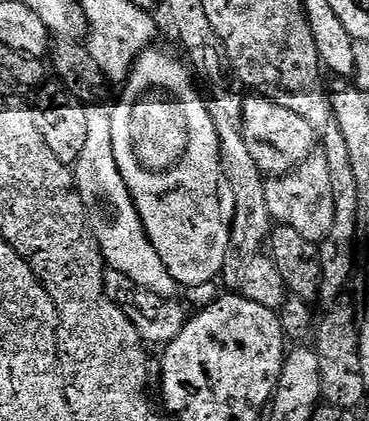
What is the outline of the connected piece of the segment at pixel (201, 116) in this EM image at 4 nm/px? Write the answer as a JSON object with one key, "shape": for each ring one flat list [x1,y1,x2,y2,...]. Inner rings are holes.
{"shape":[[147,47,142,50,142,53,136,58,134,64,132,64,130,68,130,73,127,76,127,80,123,82,121,85,121,92,118,94,117,99,120,101,135,101,135,93,139,93,139,97,143,97,143,93,147,93,147,89,156,89,156,87,162,87,162,89,171,89,171,93,175,93,175,97,179,97,179,105,175,105,175,109,147,109,147,113,143,113,143,109,139,109,139,105,135,105,135,109,127,109,127,105,120,105,120,103,117,102,117,100,114,102,113,108,111,109,109,113,109,118,111,122,111,129,112,129,112,145,113,145,113,168,114,172,117,174,118,180,121,182,123,180,123,185,125,188,127,188,127,193,129,196,131,196,131,205,133,206,133,210,137,213,137,215,140,217,140,223,143,224,144,231,147,233,148,239,151,241,153,247,157,251,157,255,160,256,160,259,163,260,164,267,168,269,168,271,172,275,172,279,176,281,180,286,187,285,187,287,194,287,198,285,206,285,208,283,213,282,212,280,214,279,215,276,218,275,219,272,222,271,223,269,223,264,226,263,227,259,229,260,229,250,230,250,230,241,231,241,231,220,232,218,229,216,228,210,225,208,223,210,223,199,225,203,225,197,224,194,222,193,223,197,221,194,219,194,219,187,221,191,221,176,220,176,220,170,219,170,219,139,218,139,218,131,217,127,213,123,213,119,210,118,209,111,207,110,207,102,204,100,203,97,199,98,199,93,197,90,195,90,195,85,193,82,191,82,191,79,193,80,193,73,190,68,184,62,182,61,183,65,181,62,178,61,177,58,175,57,170,57,169,54,167,53,162,53,161,50,159,49,153,49,154,47],[135,113,139,113,139,117,151,117,151,121,135,121]]}

